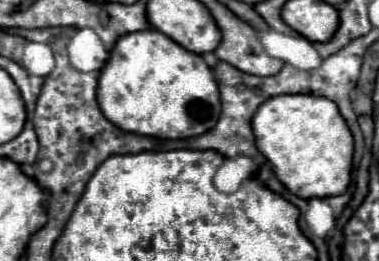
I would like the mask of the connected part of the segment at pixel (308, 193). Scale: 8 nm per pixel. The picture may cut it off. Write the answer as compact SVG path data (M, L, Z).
M277 95L255 113L253 133L257 149L271 163L275 177L297 197L333 197L347 191L353 165L353 137L337 105L315 95Z

